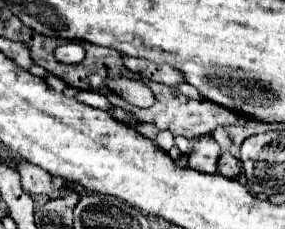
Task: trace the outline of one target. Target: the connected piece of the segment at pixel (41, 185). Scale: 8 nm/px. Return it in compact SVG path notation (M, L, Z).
M27 161L17 163L17 171L21 175L21 185L25 193L31 195L47 195L47 197L61 197L69 191L65 179L51 177L47 171L41 167L35 167Z

